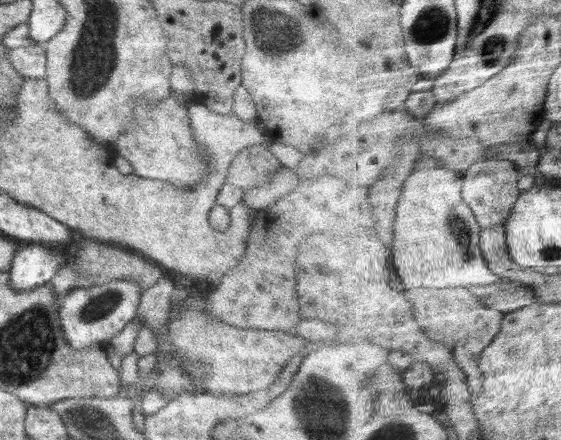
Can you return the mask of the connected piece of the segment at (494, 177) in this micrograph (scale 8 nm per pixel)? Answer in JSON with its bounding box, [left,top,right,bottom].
[461,161,523,229]

